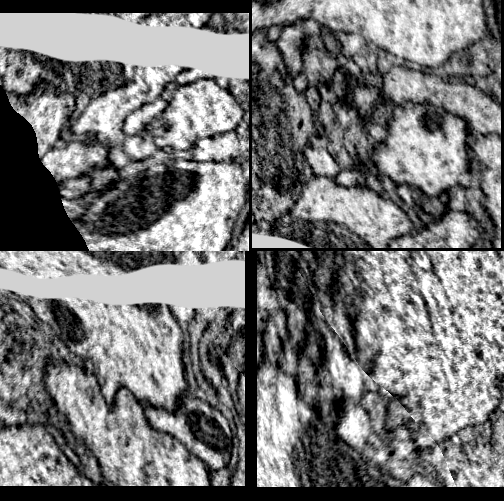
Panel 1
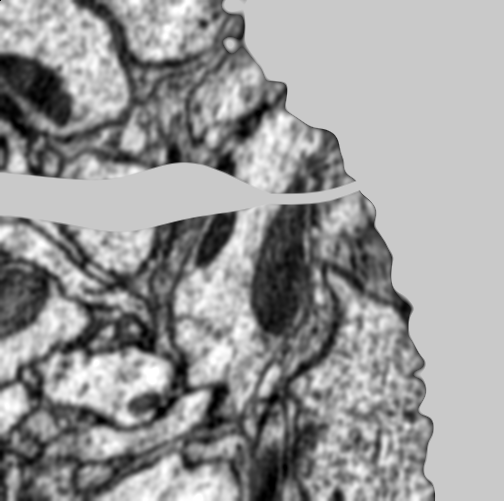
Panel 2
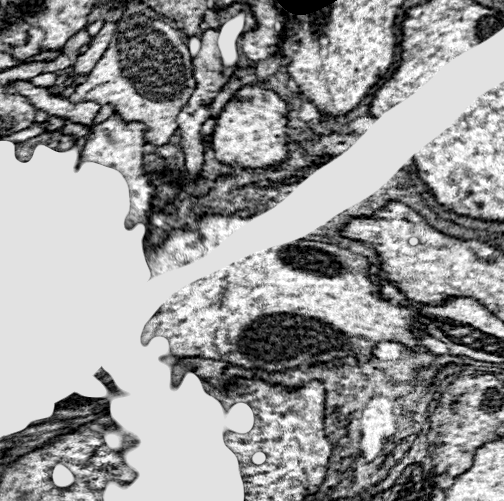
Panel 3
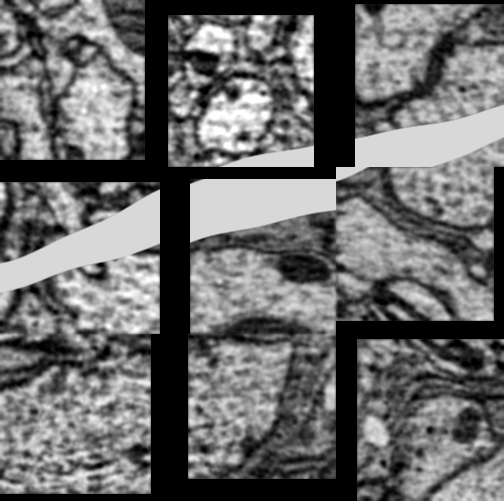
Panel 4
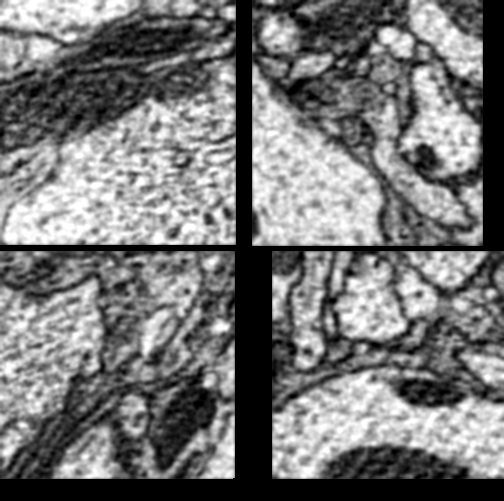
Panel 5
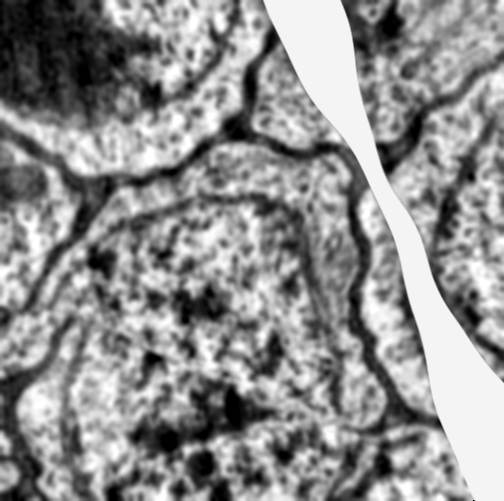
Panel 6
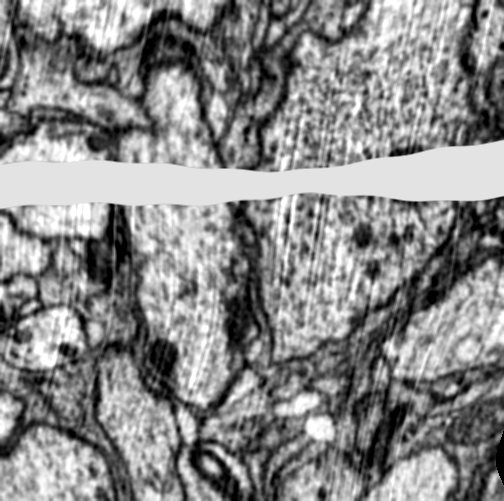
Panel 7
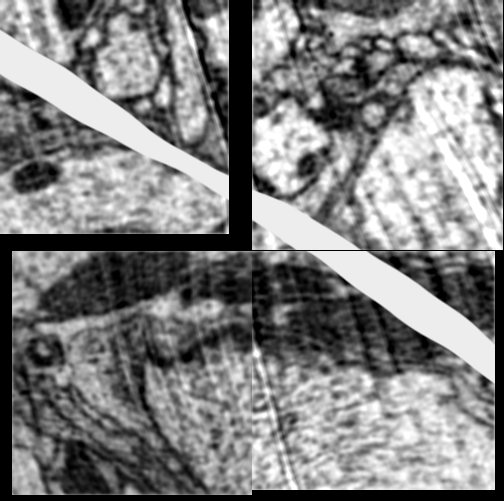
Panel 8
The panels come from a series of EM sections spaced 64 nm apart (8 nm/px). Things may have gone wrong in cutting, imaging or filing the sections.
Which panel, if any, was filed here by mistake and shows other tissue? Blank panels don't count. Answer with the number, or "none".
6

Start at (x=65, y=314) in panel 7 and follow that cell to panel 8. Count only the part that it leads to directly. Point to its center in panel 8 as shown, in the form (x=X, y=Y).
(x=126, y=65)

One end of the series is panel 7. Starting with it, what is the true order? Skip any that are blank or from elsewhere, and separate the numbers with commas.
7, 4, 3, 2, 5, 1, 8

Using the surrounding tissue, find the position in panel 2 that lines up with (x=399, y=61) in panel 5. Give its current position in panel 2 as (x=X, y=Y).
(x=42, y=407)

